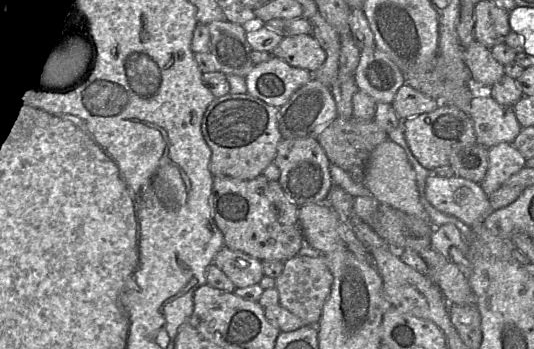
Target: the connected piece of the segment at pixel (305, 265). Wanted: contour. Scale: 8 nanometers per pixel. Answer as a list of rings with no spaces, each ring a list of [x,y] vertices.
[[[297,254],[283,262],[282,272],[275,278],[275,289],[279,294],[278,304],[302,319],[307,326],[316,326],[332,283],[333,276],[324,256]]]

